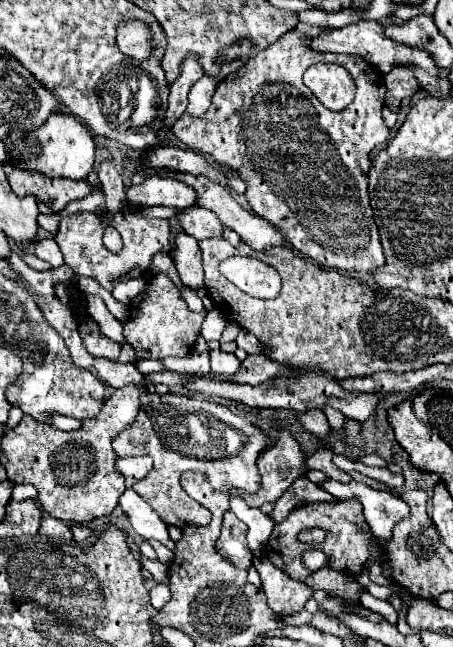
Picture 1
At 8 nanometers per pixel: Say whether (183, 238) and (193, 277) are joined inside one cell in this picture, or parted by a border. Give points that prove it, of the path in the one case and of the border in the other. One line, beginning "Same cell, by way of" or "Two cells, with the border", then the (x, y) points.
Same cell, by way of (187, 258)

